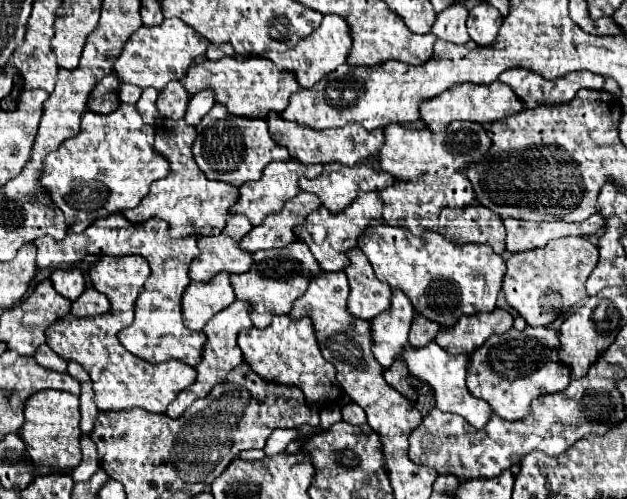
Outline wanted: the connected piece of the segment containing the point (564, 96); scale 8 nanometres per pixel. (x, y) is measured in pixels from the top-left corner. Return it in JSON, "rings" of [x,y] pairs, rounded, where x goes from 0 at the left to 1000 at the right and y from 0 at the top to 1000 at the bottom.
{"rings":[[[836,136],[801,144],[794,160],[810,168],[823,192],[836,200],[839,216],[855,216],[858,208],[909,204],[925,176],[960,180],[963,168],[963,156],[947,152],[944,144],[909,144],[890,160],[868,160],[855,144],[839,144]]]}

